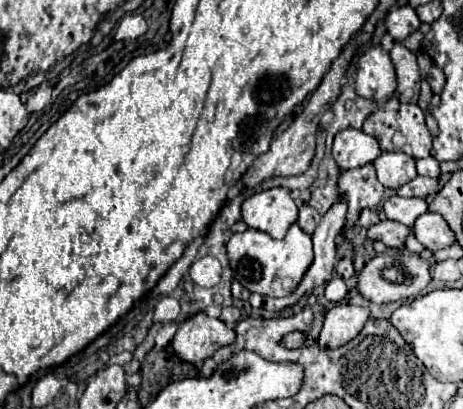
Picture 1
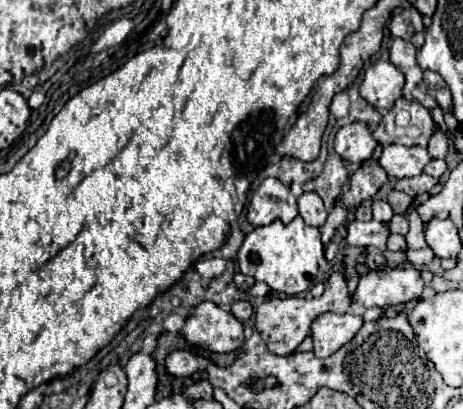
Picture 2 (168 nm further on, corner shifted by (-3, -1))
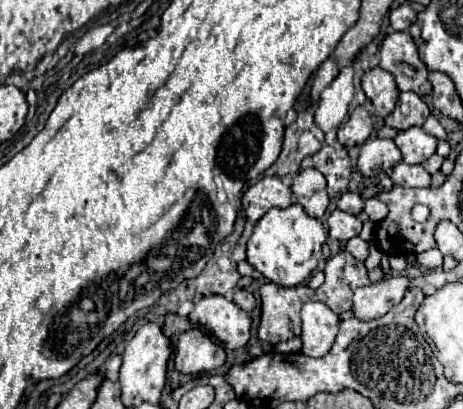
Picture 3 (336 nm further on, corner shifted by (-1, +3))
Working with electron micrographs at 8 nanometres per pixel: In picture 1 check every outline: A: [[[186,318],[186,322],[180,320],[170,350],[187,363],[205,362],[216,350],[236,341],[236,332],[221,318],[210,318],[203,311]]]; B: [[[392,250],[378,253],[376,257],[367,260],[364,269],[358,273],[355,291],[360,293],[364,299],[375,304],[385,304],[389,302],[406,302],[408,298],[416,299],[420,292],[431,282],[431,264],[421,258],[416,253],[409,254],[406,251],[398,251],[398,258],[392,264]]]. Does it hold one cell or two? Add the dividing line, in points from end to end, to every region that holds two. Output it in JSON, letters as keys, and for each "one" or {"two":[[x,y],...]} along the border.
{"A":"one","B":"one"}

